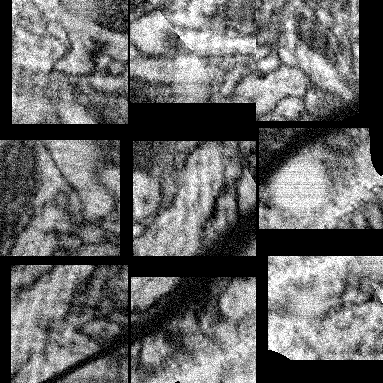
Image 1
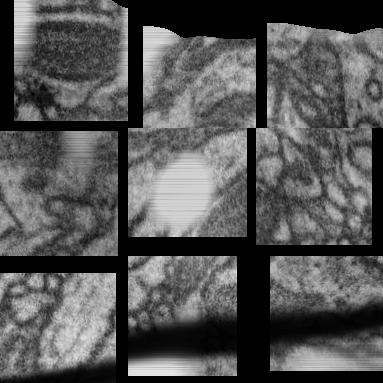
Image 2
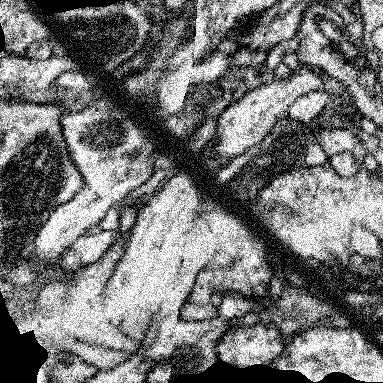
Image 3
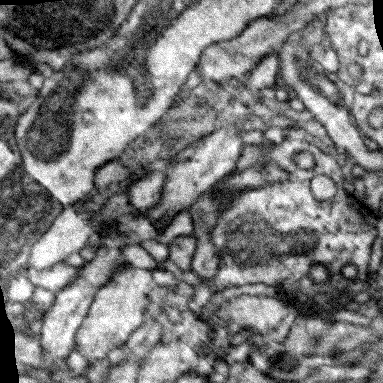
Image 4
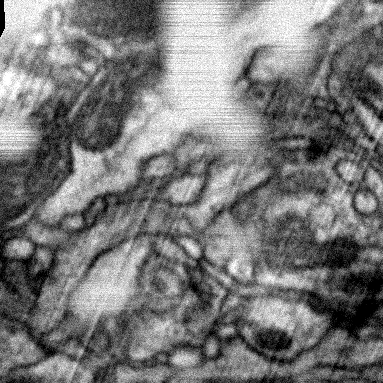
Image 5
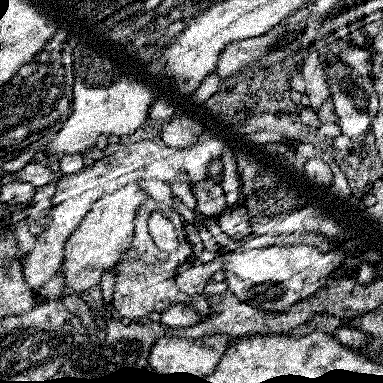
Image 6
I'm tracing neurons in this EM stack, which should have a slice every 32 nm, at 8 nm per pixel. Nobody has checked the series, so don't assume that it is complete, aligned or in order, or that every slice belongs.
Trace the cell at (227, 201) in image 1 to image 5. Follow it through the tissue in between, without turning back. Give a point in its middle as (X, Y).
(182, 191)

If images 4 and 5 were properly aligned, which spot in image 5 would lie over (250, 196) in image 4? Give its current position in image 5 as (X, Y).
(291, 203)

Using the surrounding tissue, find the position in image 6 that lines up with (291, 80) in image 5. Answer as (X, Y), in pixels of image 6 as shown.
(264, 73)

